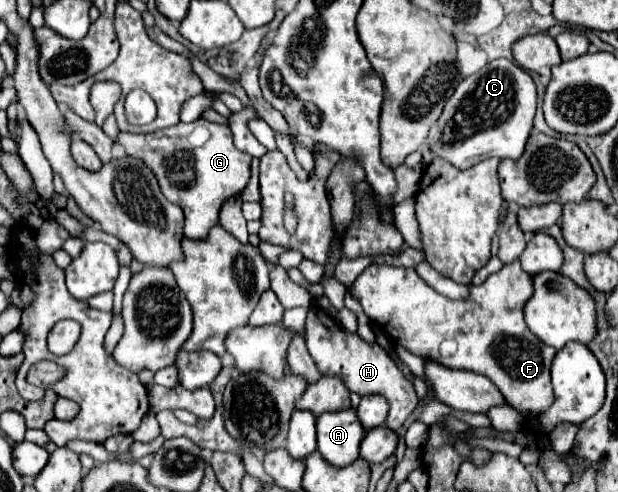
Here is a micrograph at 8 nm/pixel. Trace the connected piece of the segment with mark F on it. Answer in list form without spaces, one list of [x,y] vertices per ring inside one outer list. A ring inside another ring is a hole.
[[[518,260],[504,264],[480,286],[470,284],[470,300],[450,300],[430,288],[414,268],[402,266],[368,266],[350,286],[350,294],[394,344],[446,368],[472,370],[490,378],[506,402],[522,416],[540,416],[552,406],[550,364],[556,350],[542,344],[526,328],[522,308],[532,296],[532,276],[522,272]],[[446,338],[456,342],[456,350],[450,356],[440,352]]]

